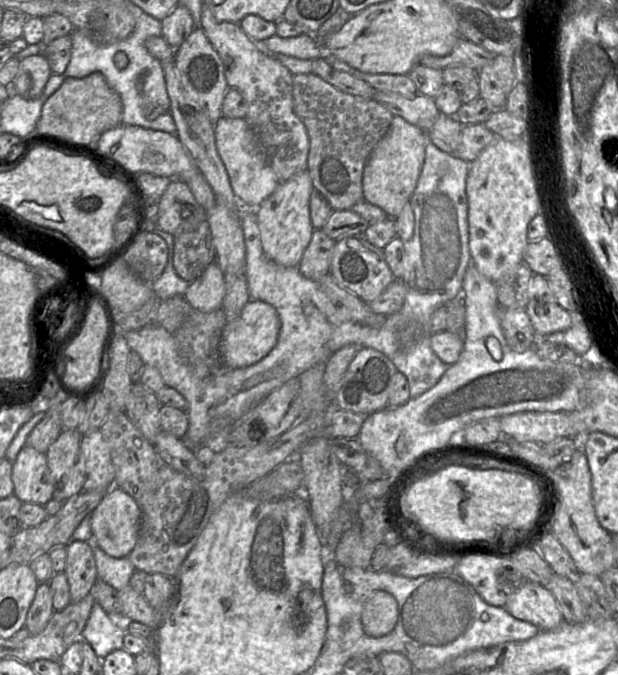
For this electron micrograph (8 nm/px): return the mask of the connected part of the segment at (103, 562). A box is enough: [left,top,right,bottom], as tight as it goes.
[91,541,135,591]

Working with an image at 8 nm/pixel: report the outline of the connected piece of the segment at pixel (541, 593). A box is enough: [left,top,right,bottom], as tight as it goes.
[504,581,563,631]

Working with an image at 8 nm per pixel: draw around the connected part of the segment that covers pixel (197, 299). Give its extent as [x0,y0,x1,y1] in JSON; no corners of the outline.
[184,261,224,313]

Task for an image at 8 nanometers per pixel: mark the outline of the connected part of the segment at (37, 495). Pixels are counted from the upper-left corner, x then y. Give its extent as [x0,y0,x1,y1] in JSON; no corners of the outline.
[12,445,54,506]

